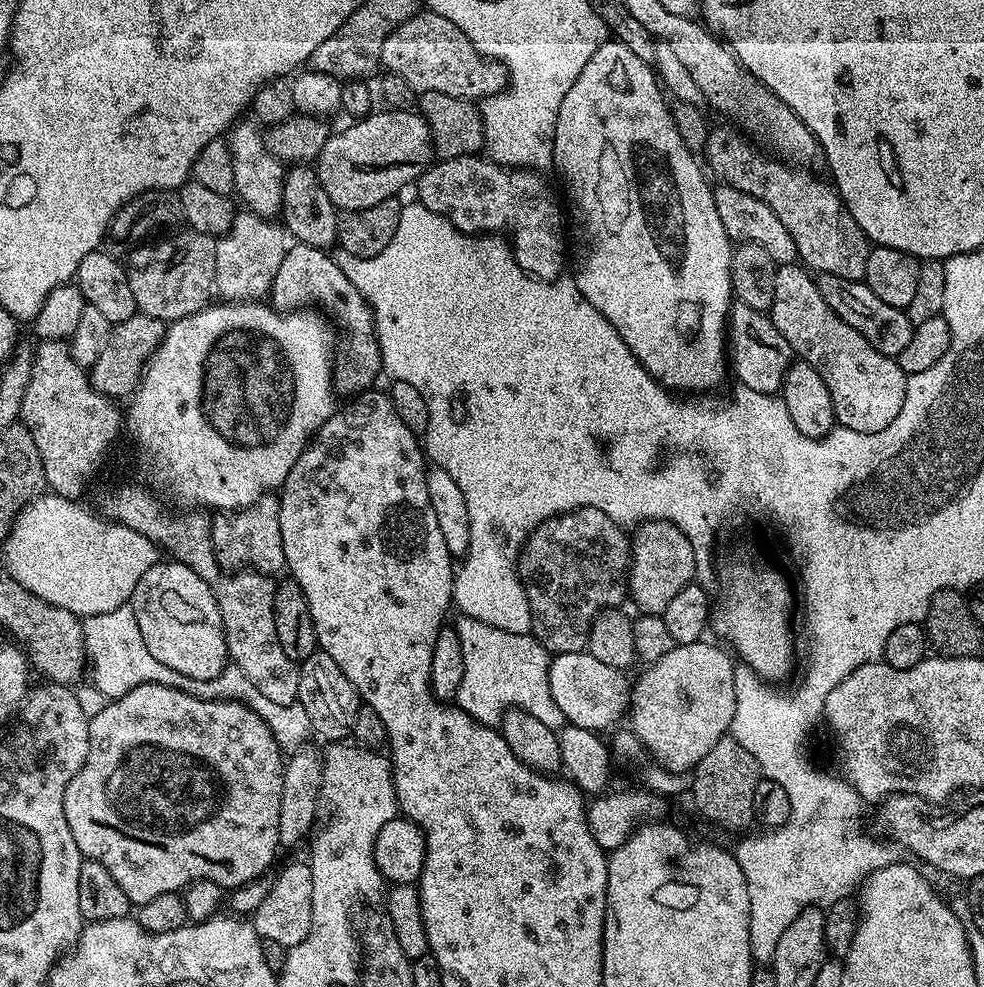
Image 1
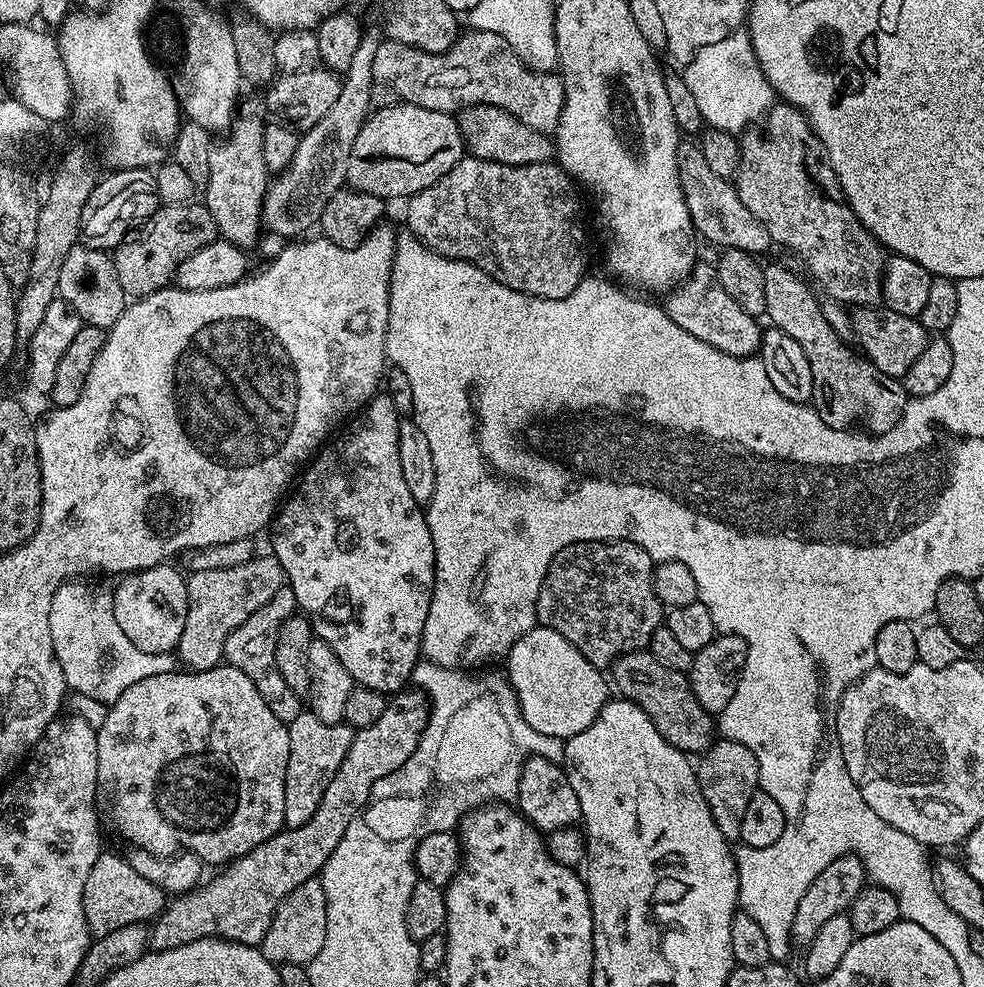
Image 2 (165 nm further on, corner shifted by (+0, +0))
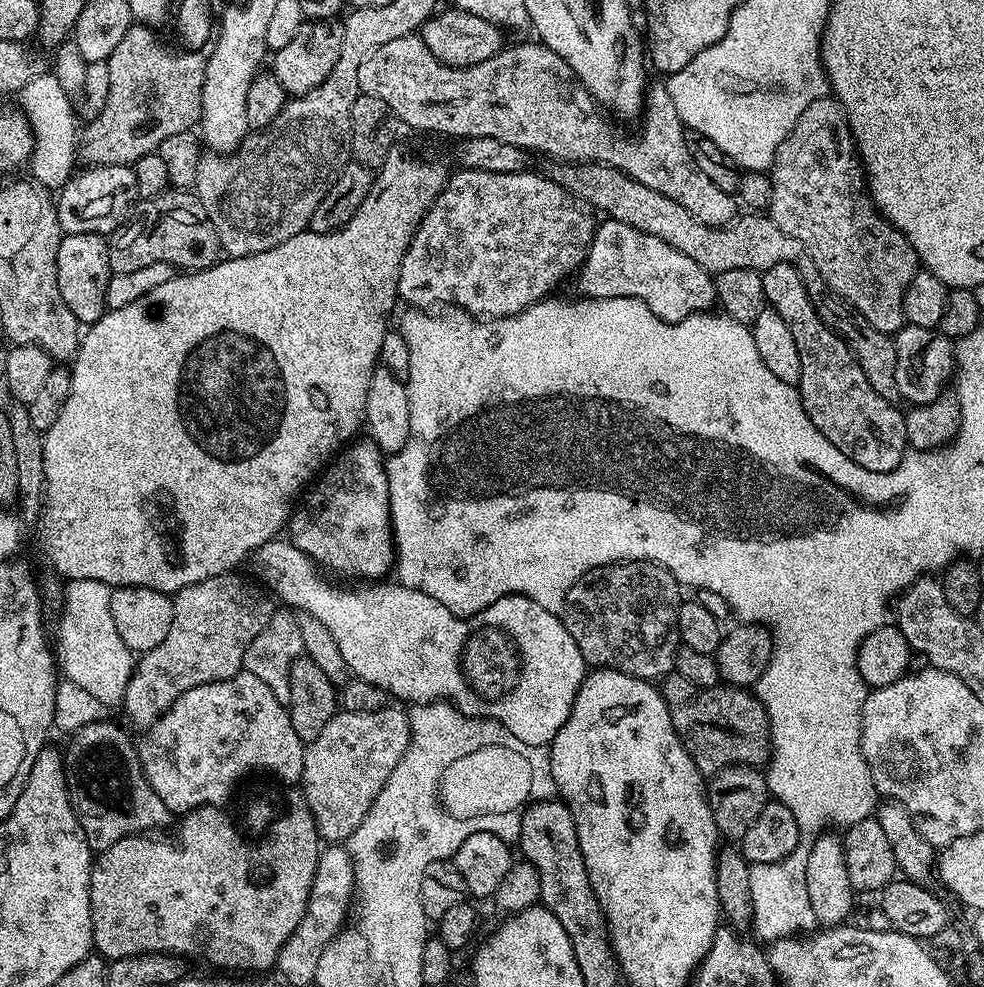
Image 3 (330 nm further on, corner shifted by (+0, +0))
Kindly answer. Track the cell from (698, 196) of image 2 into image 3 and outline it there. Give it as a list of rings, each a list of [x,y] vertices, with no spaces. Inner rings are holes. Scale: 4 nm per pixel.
[[[418,34],[394,38],[394,42],[378,46],[378,50],[366,58],[358,70],[358,86],[361,93],[382,98],[401,125],[409,124],[420,132],[441,132],[444,136],[455,138],[498,138],[498,142],[510,142],[528,149],[532,154],[542,152],[548,156],[546,158],[556,162],[603,164],[622,170],[631,180],[642,182],[642,186],[650,186],[650,190],[658,190],[658,194],[666,194],[666,198],[674,198],[678,206],[686,206],[692,217],[706,226],[722,228],[736,219],[738,204],[733,193],[720,190],[707,175],[702,174],[701,167],[692,157],[693,145],[688,136],[684,137],[685,126],[678,118],[678,110],[674,110],[674,98],[670,98],[663,83],[653,88],[651,85],[645,91],[642,111],[644,125],[640,128],[640,136],[616,136],[612,140],[613,121],[580,85],[580,79],[570,70],[570,66],[566,66],[566,62],[545,44],[531,43],[516,44],[513,48],[512,45],[505,46],[498,54],[486,58],[486,62],[478,62],[469,68],[451,68],[430,54],[426,42]]]

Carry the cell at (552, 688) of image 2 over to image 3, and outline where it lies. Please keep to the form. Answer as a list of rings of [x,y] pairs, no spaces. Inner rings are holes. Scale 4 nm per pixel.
[[[277,538],[258,546],[258,550],[252,553],[250,557],[251,564],[253,570],[256,571],[257,577],[255,576],[255,579],[279,603],[280,600],[284,603],[281,605],[287,606],[297,613],[305,612],[314,618],[318,618],[318,622],[322,622],[322,626],[326,626],[326,630],[330,630],[330,634],[334,634],[334,642],[338,642],[338,651],[342,654],[342,659],[346,661],[349,673],[355,679],[370,682],[370,686],[378,686],[389,697],[397,696],[400,700],[409,700],[409,705],[412,706],[447,702],[467,716],[497,720],[502,726],[506,726],[506,730],[510,730],[510,734],[514,738],[518,738],[518,742],[526,742],[530,746],[551,745],[552,739],[558,734],[558,730],[562,730],[566,718],[570,718],[574,698],[578,694],[580,684],[586,675],[586,665],[582,654],[578,650],[578,642],[574,642],[574,638],[570,638],[570,630],[566,630],[563,619],[557,613],[542,610],[542,606],[538,606],[538,602],[534,602],[530,598],[525,596],[503,596],[498,598],[498,602],[486,606],[478,614],[463,617],[456,616],[450,610],[446,610],[446,606],[442,606],[442,602],[438,602],[430,594],[415,588],[407,588],[407,586],[399,582],[391,582],[392,584],[384,584],[388,582],[360,582],[357,583],[360,584],[357,588],[335,588],[334,585],[328,584],[329,577],[322,574],[318,565],[306,554],[302,554],[302,550],[298,550],[298,546],[294,546],[292,541],[287,538]]]

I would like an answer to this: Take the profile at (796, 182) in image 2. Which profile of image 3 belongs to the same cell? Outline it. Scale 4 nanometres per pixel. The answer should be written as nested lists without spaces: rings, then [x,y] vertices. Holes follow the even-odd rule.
[[[831,95],[823,96],[814,102],[810,102],[810,106],[806,106],[806,110],[802,110],[802,118],[798,118],[794,130],[790,130],[790,134],[784,139],[782,146],[778,146],[776,157],[770,169],[770,177],[772,189],[770,190],[766,215],[772,219],[774,226],[778,226],[778,230],[786,230],[786,234],[790,234],[790,238],[798,238],[798,242],[802,242],[802,246],[806,246],[810,258],[814,258],[814,266],[818,266],[821,280],[828,284],[832,288],[833,293],[839,296],[841,300],[847,302],[854,311],[862,314],[862,318],[866,318],[866,322],[870,322],[870,326],[874,326],[874,330],[894,334],[899,328],[903,328],[906,323],[904,319],[906,286],[910,286],[914,274],[921,271],[922,265],[918,254],[914,250],[914,246],[910,246],[910,242],[902,234],[902,230],[895,228],[885,216],[880,215],[876,211],[876,205],[873,204],[872,196],[868,193],[864,165],[858,162],[856,141],[852,139],[848,117],[845,116],[844,108],[835,98]]]

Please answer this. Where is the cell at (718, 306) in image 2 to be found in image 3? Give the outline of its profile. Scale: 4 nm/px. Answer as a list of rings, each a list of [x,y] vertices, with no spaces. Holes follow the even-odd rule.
[[[607,218],[597,223],[575,280],[581,297],[601,300],[633,296],[668,324],[682,322],[693,312],[709,311],[713,307],[711,304],[717,303],[713,273],[698,266],[694,258],[674,250],[674,246],[666,246],[666,242],[654,238],[654,234],[646,234],[632,224]]]

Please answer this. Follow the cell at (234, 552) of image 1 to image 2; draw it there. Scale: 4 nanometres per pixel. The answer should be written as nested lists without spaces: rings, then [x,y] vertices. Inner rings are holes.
[[[257,554],[252,559],[242,562],[242,566],[230,566],[226,570],[202,570],[187,577],[188,609],[186,626],[182,626],[182,638],[174,649],[179,663],[185,669],[201,672],[215,668],[224,660],[226,638],[254,610],[266,606],[278,590],[285,587],[284,571],[278,558],[271,554]]]

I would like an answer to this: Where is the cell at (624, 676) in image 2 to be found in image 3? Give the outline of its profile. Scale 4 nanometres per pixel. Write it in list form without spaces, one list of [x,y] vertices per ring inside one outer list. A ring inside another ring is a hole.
[[[675,674],[664,677],[659,685],[662,698],[666,702],[666,710],[670,710],[670,722],[674,722],[674,730],[682,742],[682,746],[690,754],[694,766],[698,766],[700,775],[707,778],[718,770],[729,768],[735,764],[760,766],[767,761],[772,751],[772,735],[768,729],[768,715],[760,699],[748,688],[735,686],[717,686],[699,688],[694,682],[686,682],[686,678]]]

